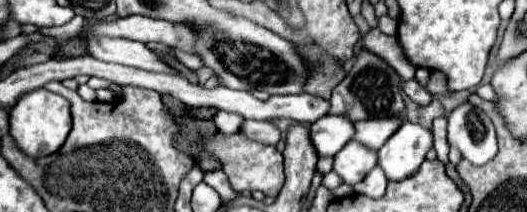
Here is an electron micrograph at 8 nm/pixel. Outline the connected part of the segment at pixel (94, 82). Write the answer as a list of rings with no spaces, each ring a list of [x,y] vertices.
[[[90,78],[90,80],[88,80],[88,86],[90,86],[90,88],[94,88],[94,90],[101,88],[115,90],[119,99],[123,96],[121,87],[117,84],[112,84],[112,82],[108,82],[108,80],[100,80],[100,78]]]

